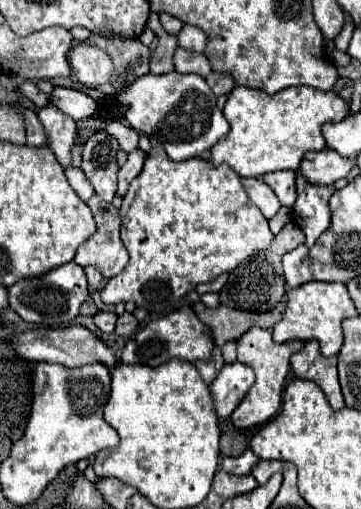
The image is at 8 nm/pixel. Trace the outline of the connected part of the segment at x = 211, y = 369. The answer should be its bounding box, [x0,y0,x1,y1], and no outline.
[194,348,224,386]

